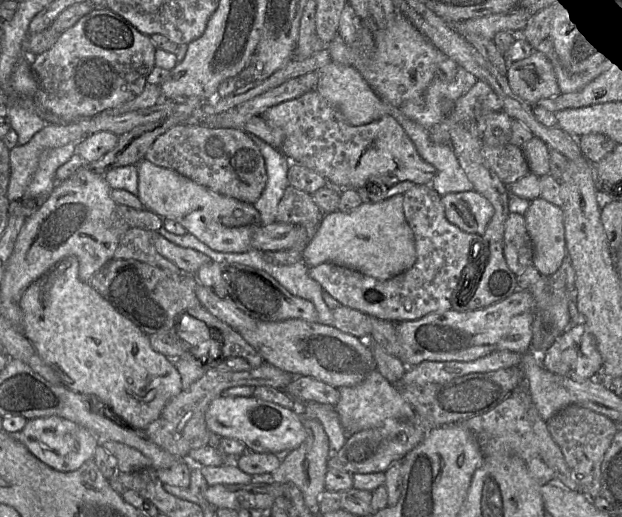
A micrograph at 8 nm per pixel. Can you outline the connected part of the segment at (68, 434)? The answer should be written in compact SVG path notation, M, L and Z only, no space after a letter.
M58 416L28 420L18 434L18 440L41 462L61 472L79 469L87 460L94 458L95 450L101 443L100 438L88 429Z

